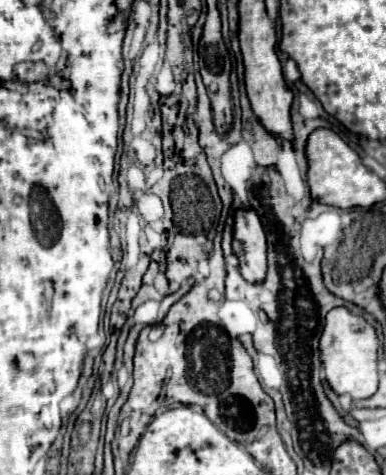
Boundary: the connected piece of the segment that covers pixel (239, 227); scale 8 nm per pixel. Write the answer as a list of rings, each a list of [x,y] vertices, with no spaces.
[[[237,209],[233,221],[233,253],[239,259],[239,271],[249,283],[261,283],[267,273],[267,239],[261,221],[253,209]]]

